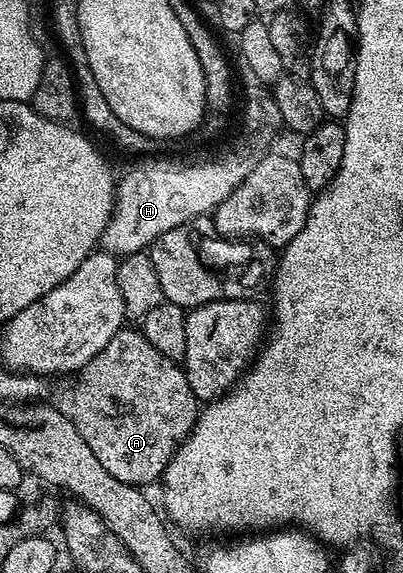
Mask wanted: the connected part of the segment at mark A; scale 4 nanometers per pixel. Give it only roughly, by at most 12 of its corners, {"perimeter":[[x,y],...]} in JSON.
{"perimeter":[[120,328],[77,373],[101,466],[160,479],[201,404],[186,371]]}

